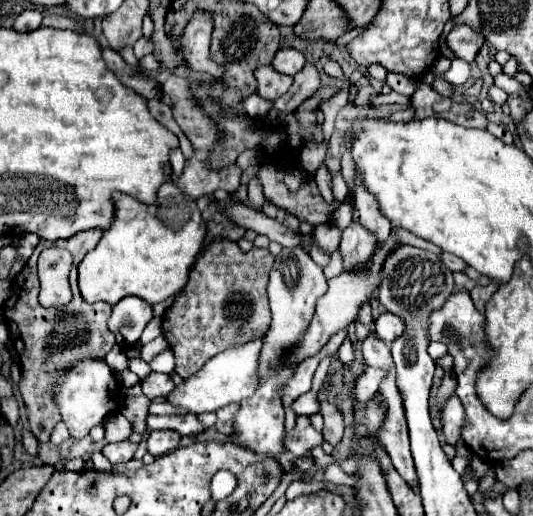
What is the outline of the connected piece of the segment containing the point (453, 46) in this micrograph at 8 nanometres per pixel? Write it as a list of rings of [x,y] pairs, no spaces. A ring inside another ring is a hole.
[[[454,25],[452,31],[444,37],[444,43],[454,53],[454,57],[470,63],[474,61],[478,49],[482,47],[484,37],[468,25]]]

